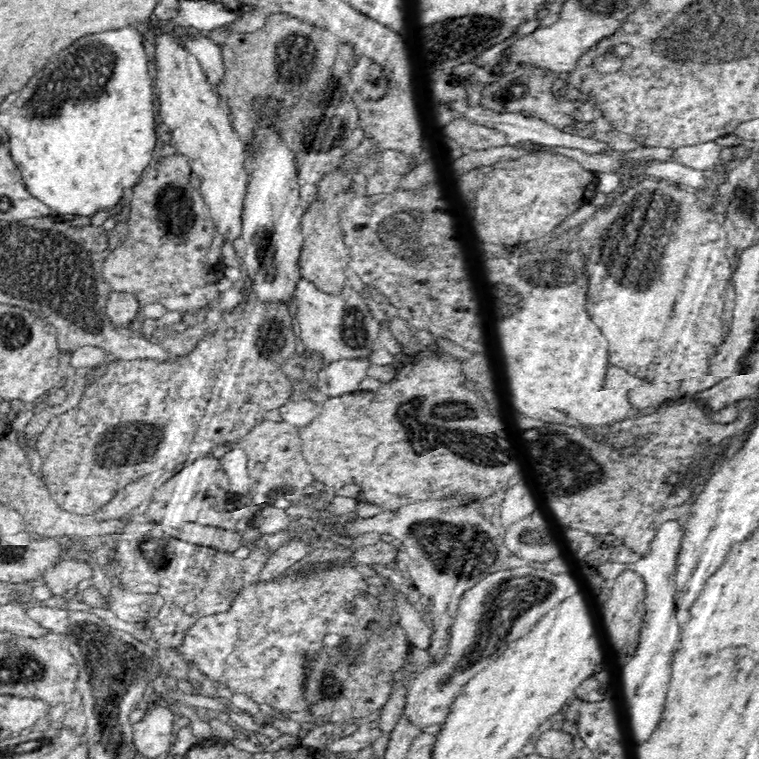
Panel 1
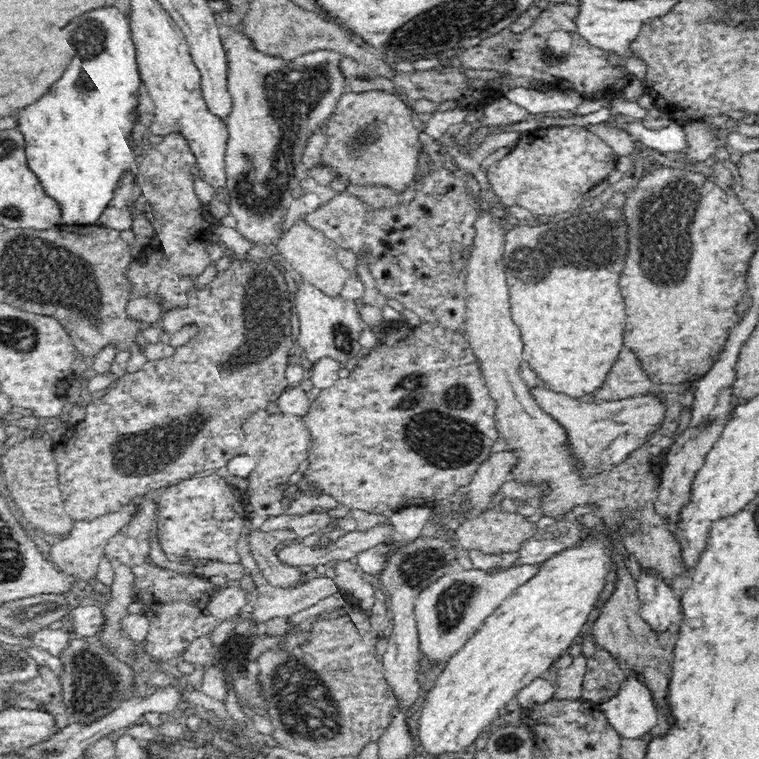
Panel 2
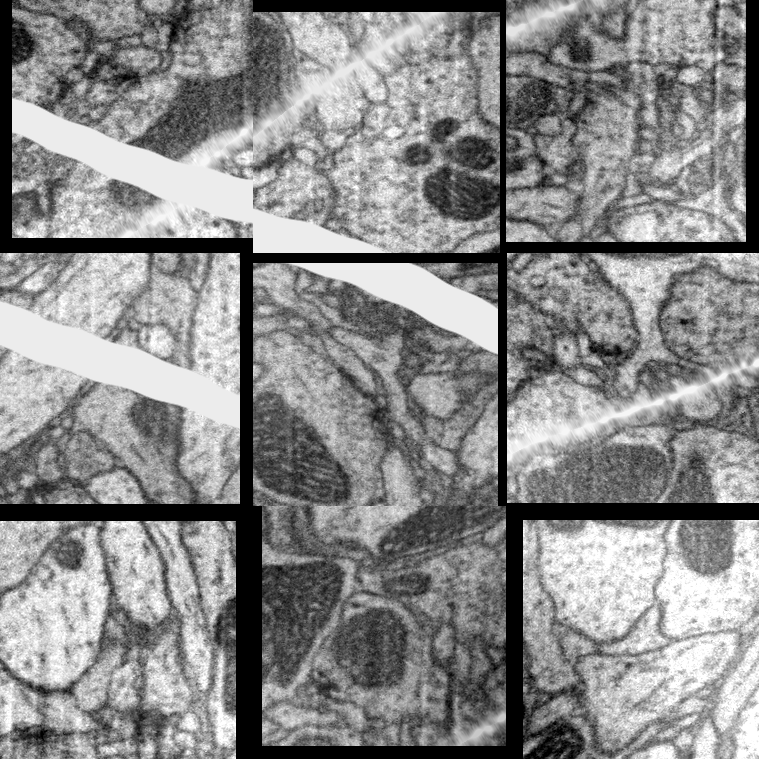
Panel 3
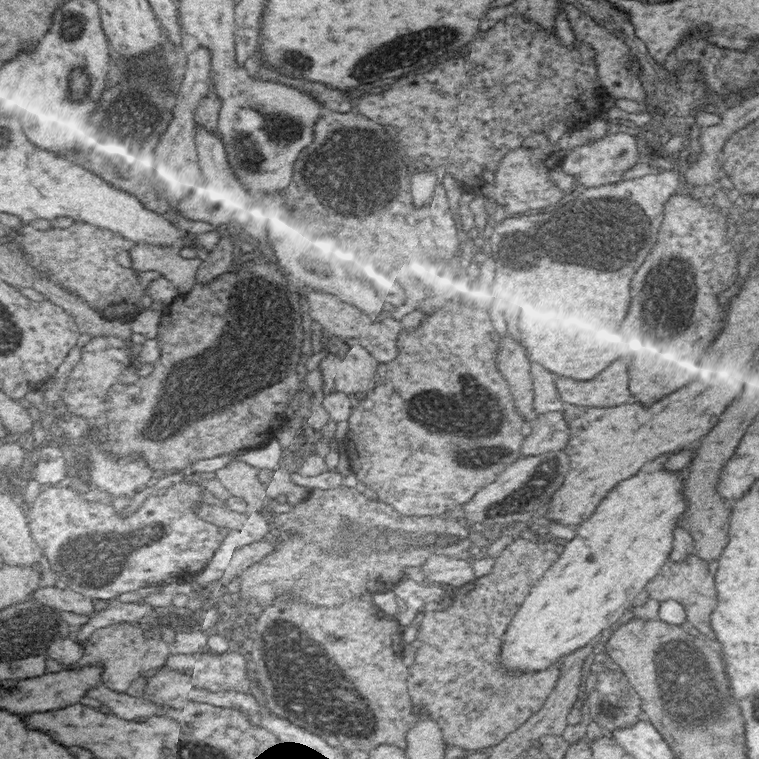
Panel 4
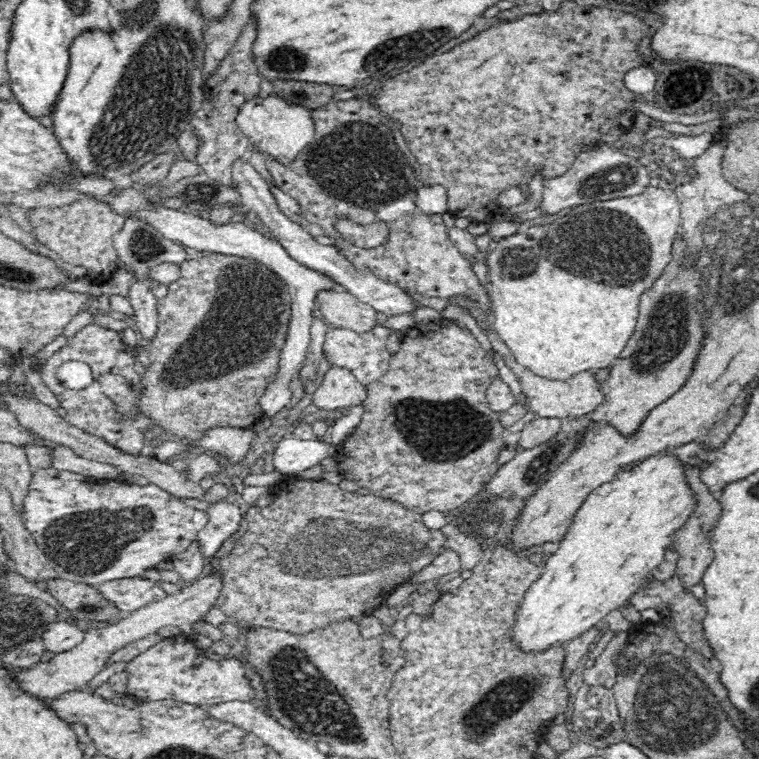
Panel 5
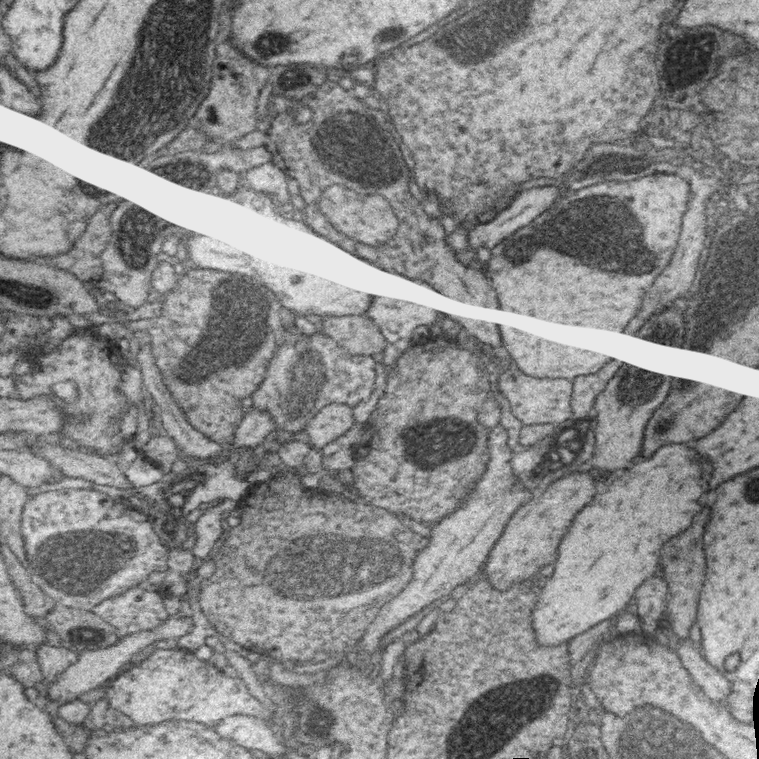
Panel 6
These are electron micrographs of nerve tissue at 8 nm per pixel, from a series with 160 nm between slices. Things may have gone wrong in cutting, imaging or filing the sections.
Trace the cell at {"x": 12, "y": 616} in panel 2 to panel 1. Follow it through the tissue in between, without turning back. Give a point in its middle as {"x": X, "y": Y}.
{"x": 61, "y": 580}

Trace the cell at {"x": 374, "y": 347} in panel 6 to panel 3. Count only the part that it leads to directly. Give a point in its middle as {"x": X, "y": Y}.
{"x": 315, "y": 36}

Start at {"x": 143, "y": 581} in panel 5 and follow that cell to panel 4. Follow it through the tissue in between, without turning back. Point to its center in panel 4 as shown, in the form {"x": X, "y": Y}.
{"x": 117, "y": 612}

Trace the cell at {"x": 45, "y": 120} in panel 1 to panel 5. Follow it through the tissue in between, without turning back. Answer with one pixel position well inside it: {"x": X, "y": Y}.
{"x": 39, "y": 62}

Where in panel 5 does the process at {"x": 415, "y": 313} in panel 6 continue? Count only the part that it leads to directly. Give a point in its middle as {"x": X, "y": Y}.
{"x": 254, "y": 193}

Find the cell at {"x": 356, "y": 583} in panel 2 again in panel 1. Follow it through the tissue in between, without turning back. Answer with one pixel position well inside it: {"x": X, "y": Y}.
{"x": 412, "y": 618}

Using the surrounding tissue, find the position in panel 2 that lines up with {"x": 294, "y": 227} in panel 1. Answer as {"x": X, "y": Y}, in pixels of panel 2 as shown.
{"x": 288, "y": 213}

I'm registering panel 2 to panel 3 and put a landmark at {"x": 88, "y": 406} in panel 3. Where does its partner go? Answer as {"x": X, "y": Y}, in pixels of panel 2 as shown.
{"x": 599, "y": 634}

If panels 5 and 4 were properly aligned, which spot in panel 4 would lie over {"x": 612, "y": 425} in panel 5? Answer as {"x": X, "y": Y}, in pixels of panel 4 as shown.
{"x": 626, "y": 417}

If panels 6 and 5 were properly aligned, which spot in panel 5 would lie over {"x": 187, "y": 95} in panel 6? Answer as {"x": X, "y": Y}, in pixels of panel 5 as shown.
{"x": 180, "y": 115}

